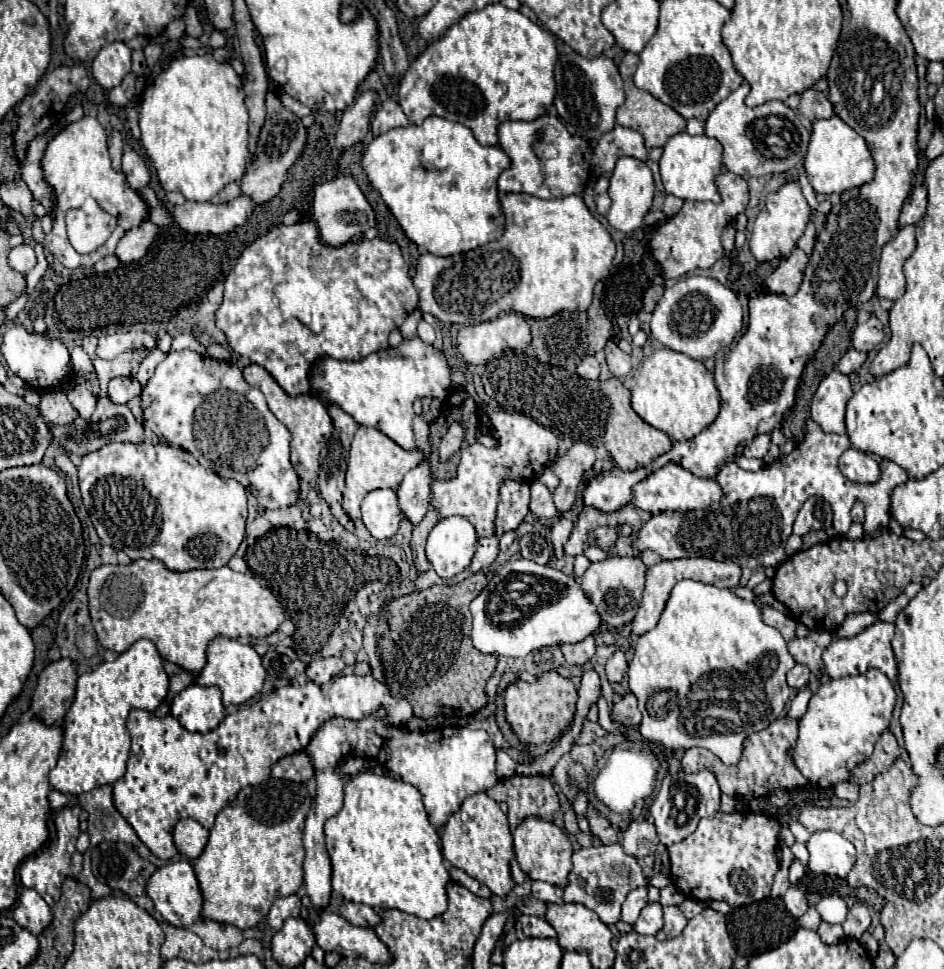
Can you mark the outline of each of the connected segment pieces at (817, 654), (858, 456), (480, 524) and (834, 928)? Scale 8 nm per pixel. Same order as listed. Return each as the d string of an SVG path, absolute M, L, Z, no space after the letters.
M811 631L809 637L805 639L793 639L787 643L789 653L793 655L793 659L805 667L811 669L811 673L819 675L821 671L821 653L825 651L825 647L831 643L831 633L829 631Z
M853 447L839 457L839 469L855 483L875 483L879 479L879 463L869 453L857 451Z
M493 411L489 413L489 419L493 423L493 437L497 445L493 449L487 449L483 445L471 445L463 451L461 463L457 467L457 475L449 481L433 481L433 507L439 513L439 519L451 517L451 515L461 515L469 519L477 531L477 537L491 537L495 533L495 511L497 511L497 499L499 499L499 487L511 479L511 481L535 481L545 467L549 467L557 459L557 449L559 449L559 439L555 433L539 425L537 421L521 415L521 413L507 413L507 411Z
M821 923L819 929L817 929L821 941L825 941L827 945L833 945L833 943L839 943L841 939L845 939L845 933L843 933L843 927L841 925L829 925L829 923Z

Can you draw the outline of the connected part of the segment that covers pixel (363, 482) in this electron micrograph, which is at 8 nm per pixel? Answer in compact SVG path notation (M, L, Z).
M359 427L353 443L351 443L351 451L349 451L349 465L347 465L347 479L345 479L345 491L343 491L343 509L345 513L355 521L361 517L359 505L363 501L363 497L373 491L373 489L381 489L381 487L389 487L389 489L397 489L403 475L407 471L411 471L413 467L419 465L421 461L421 453L419 451L405 451L401 449L395 441L391 441L385 433L381 433L379 429L373 427Z

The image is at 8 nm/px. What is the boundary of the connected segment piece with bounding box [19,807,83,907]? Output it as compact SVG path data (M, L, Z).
M63 807L59 811L53 813L53 833L51 833L51 839L49 843L39 849L37 853L33 853L29 859L25 859L19 867L19 879L25 887L31 887L35 889L49 907L55 905L55 901L59 899L61 895L61 883L67 879L67 877L73 877L77 879L79 871L81 871L81 863L83 863L83 857L81 853L75 849L75 841L79 837L79 813L81 813L81 807Z

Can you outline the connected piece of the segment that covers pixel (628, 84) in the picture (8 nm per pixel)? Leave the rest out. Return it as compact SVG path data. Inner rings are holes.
M625 53L623 59L621 59L621 63L619 63L619 73L621 73L621 79L625 83L625 103L617 109L615 117L617 117L619 125L639 131L645 137L645 147L647 149L651 149L651 147L663 147L665 141L671 135L681 133L685 129L685 119L679 113L675 113L669 105L657 101L651 93L647 93L643 89L637 89L633 85L633 73L635 73L637 61L639 61L639 57L635 53Z

